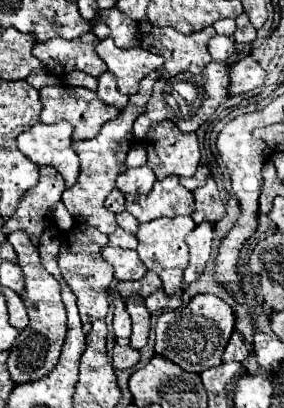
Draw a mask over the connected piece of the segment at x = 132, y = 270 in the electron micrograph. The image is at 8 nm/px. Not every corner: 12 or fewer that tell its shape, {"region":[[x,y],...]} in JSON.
{"region":[[103,247],[119,281],[141,279],[147,267],[135,251]]}

